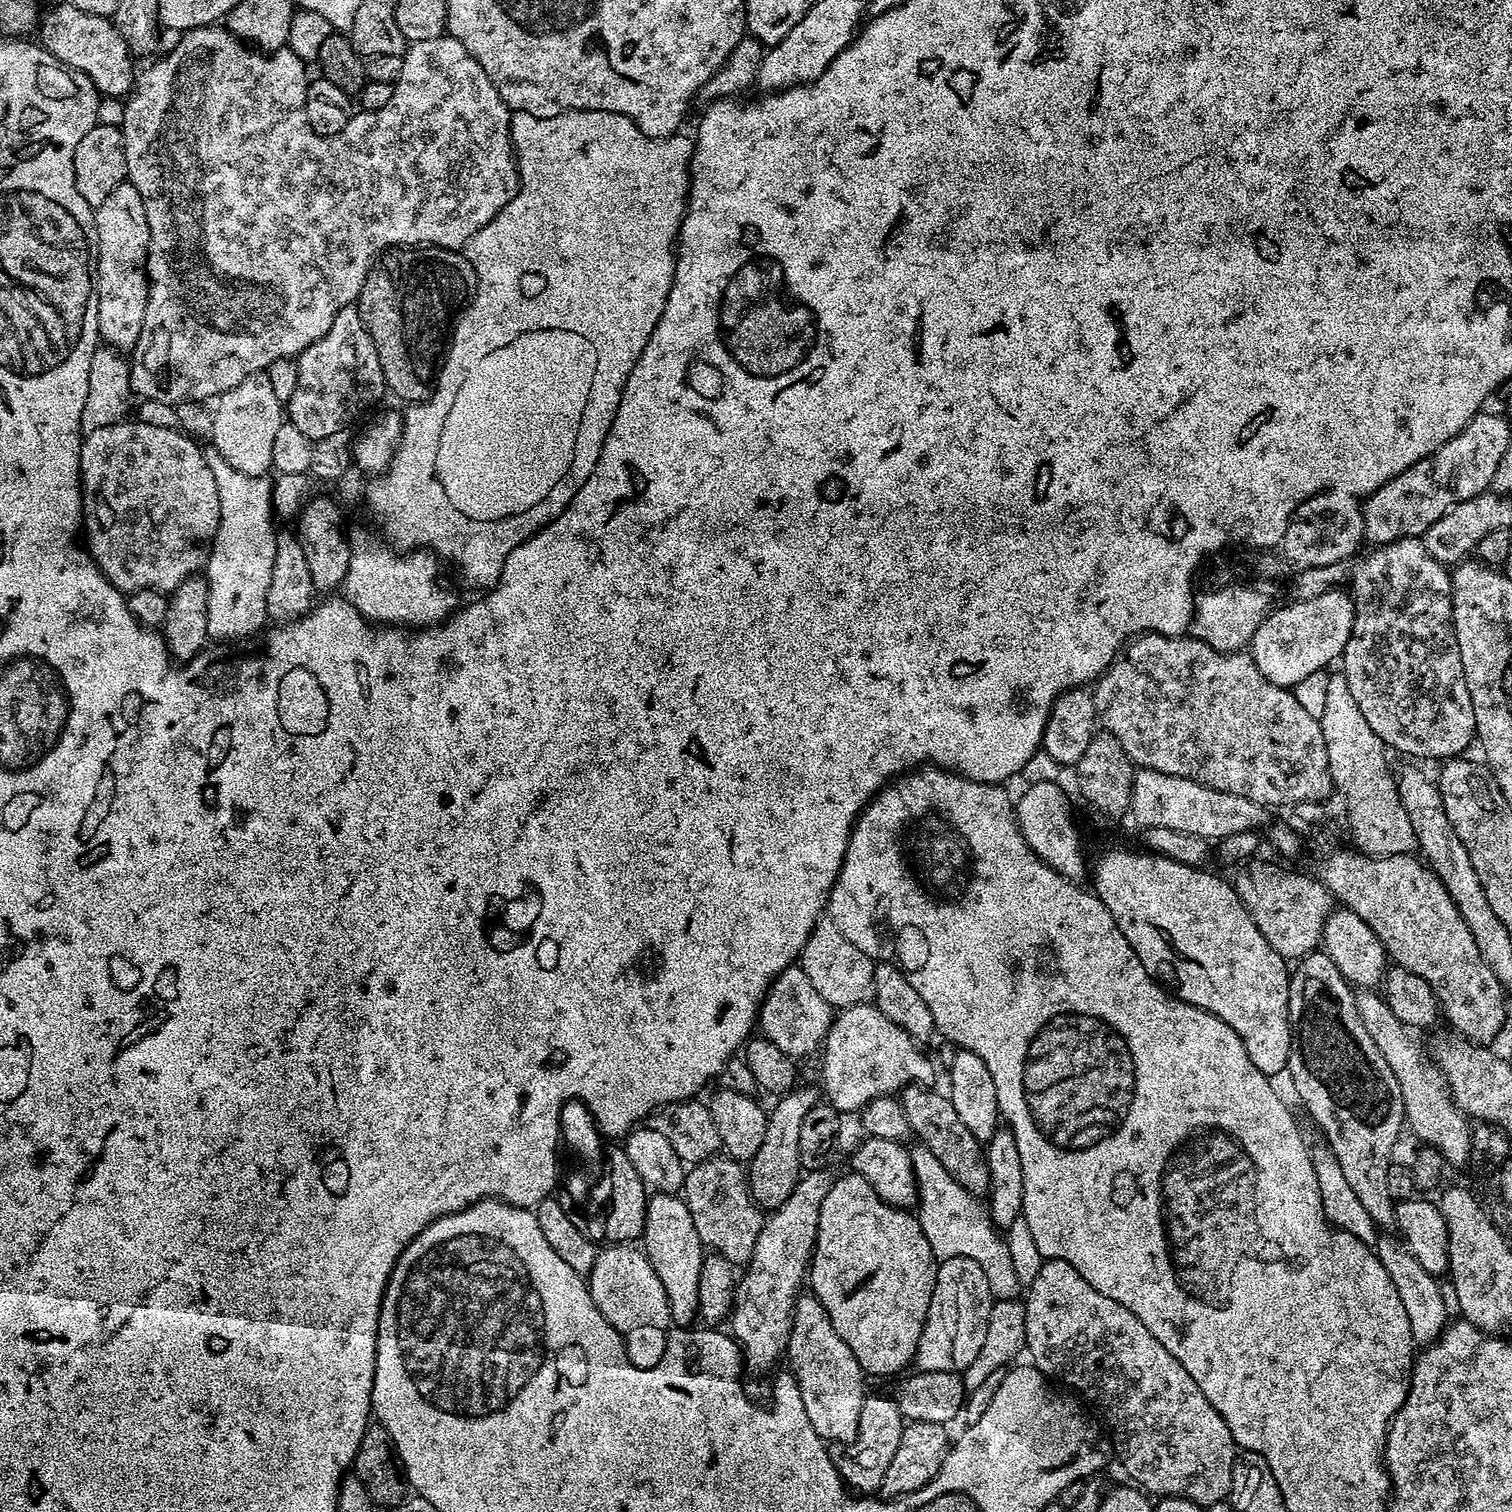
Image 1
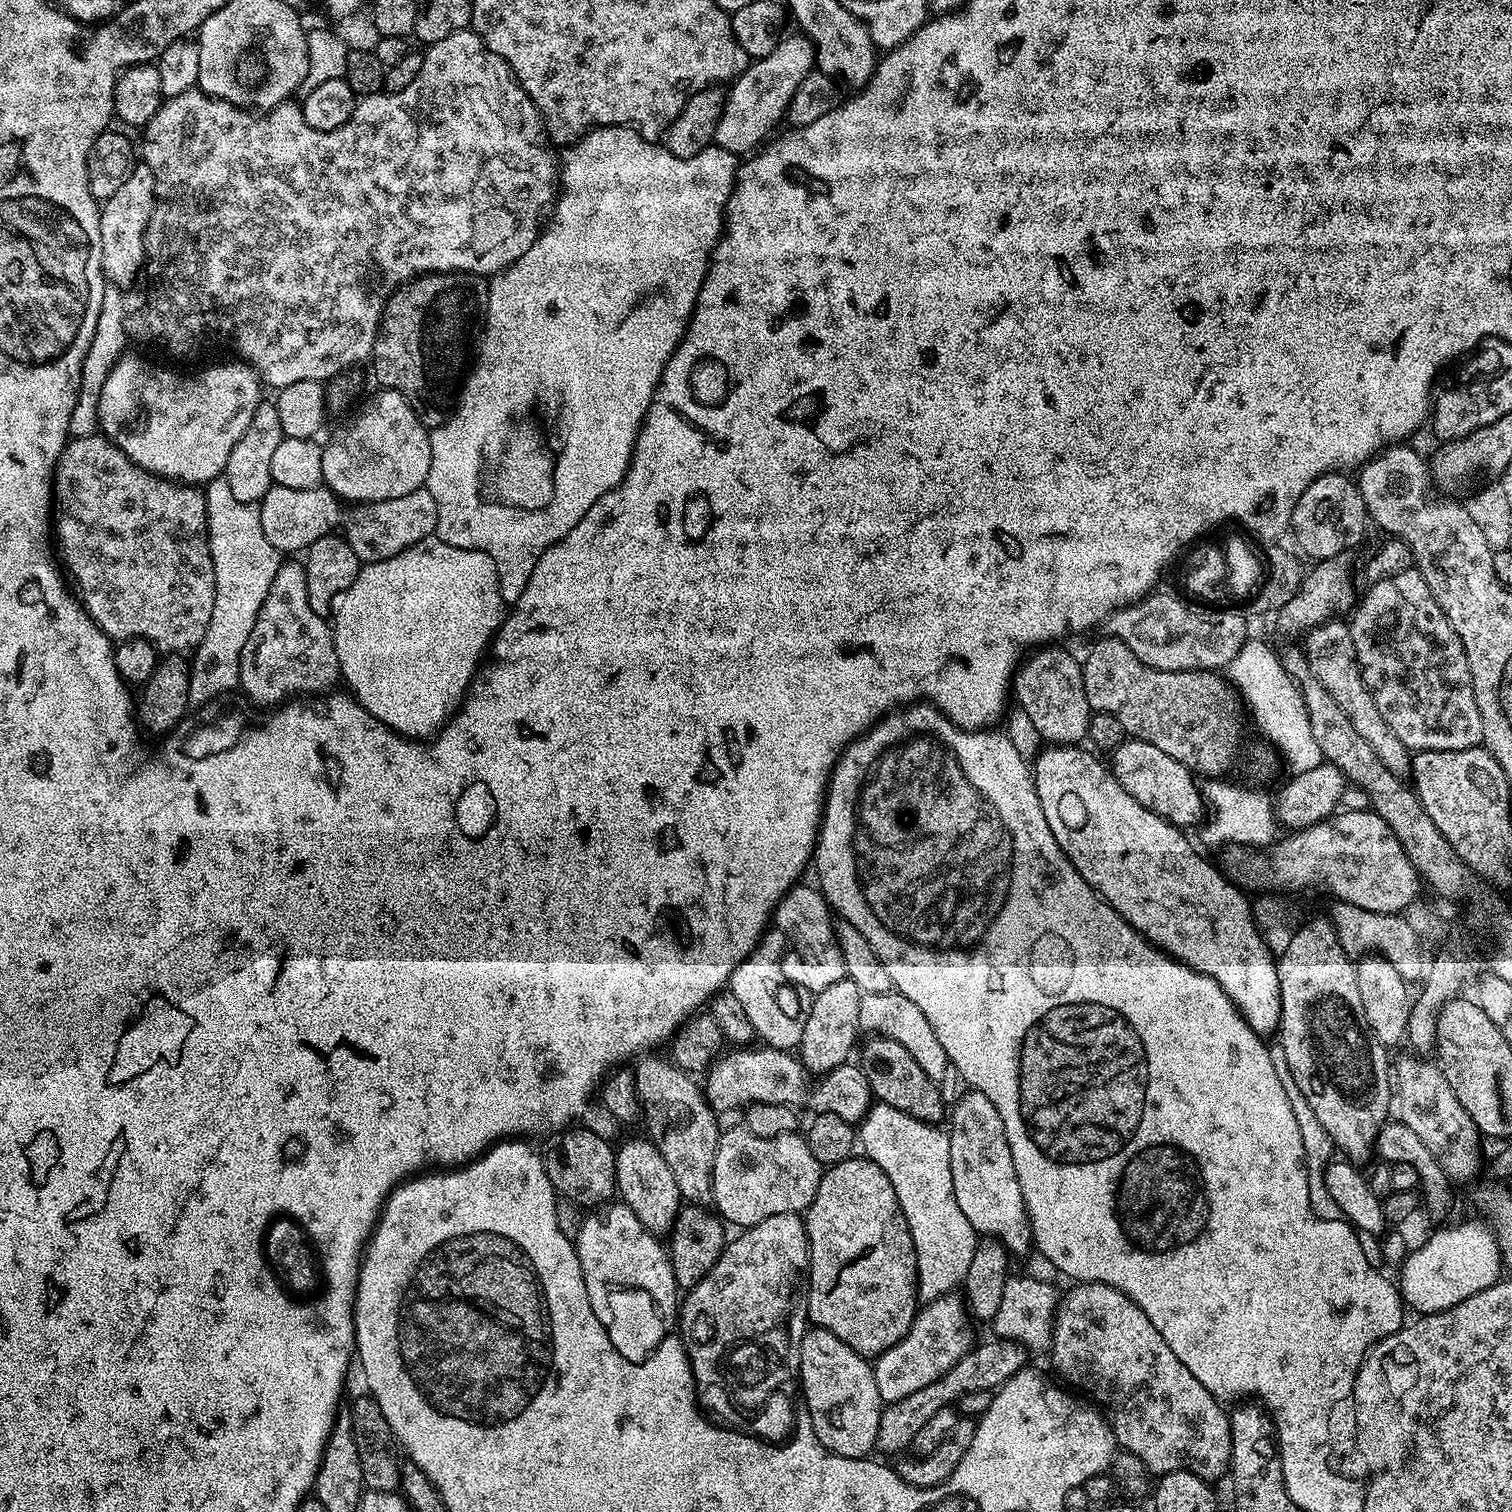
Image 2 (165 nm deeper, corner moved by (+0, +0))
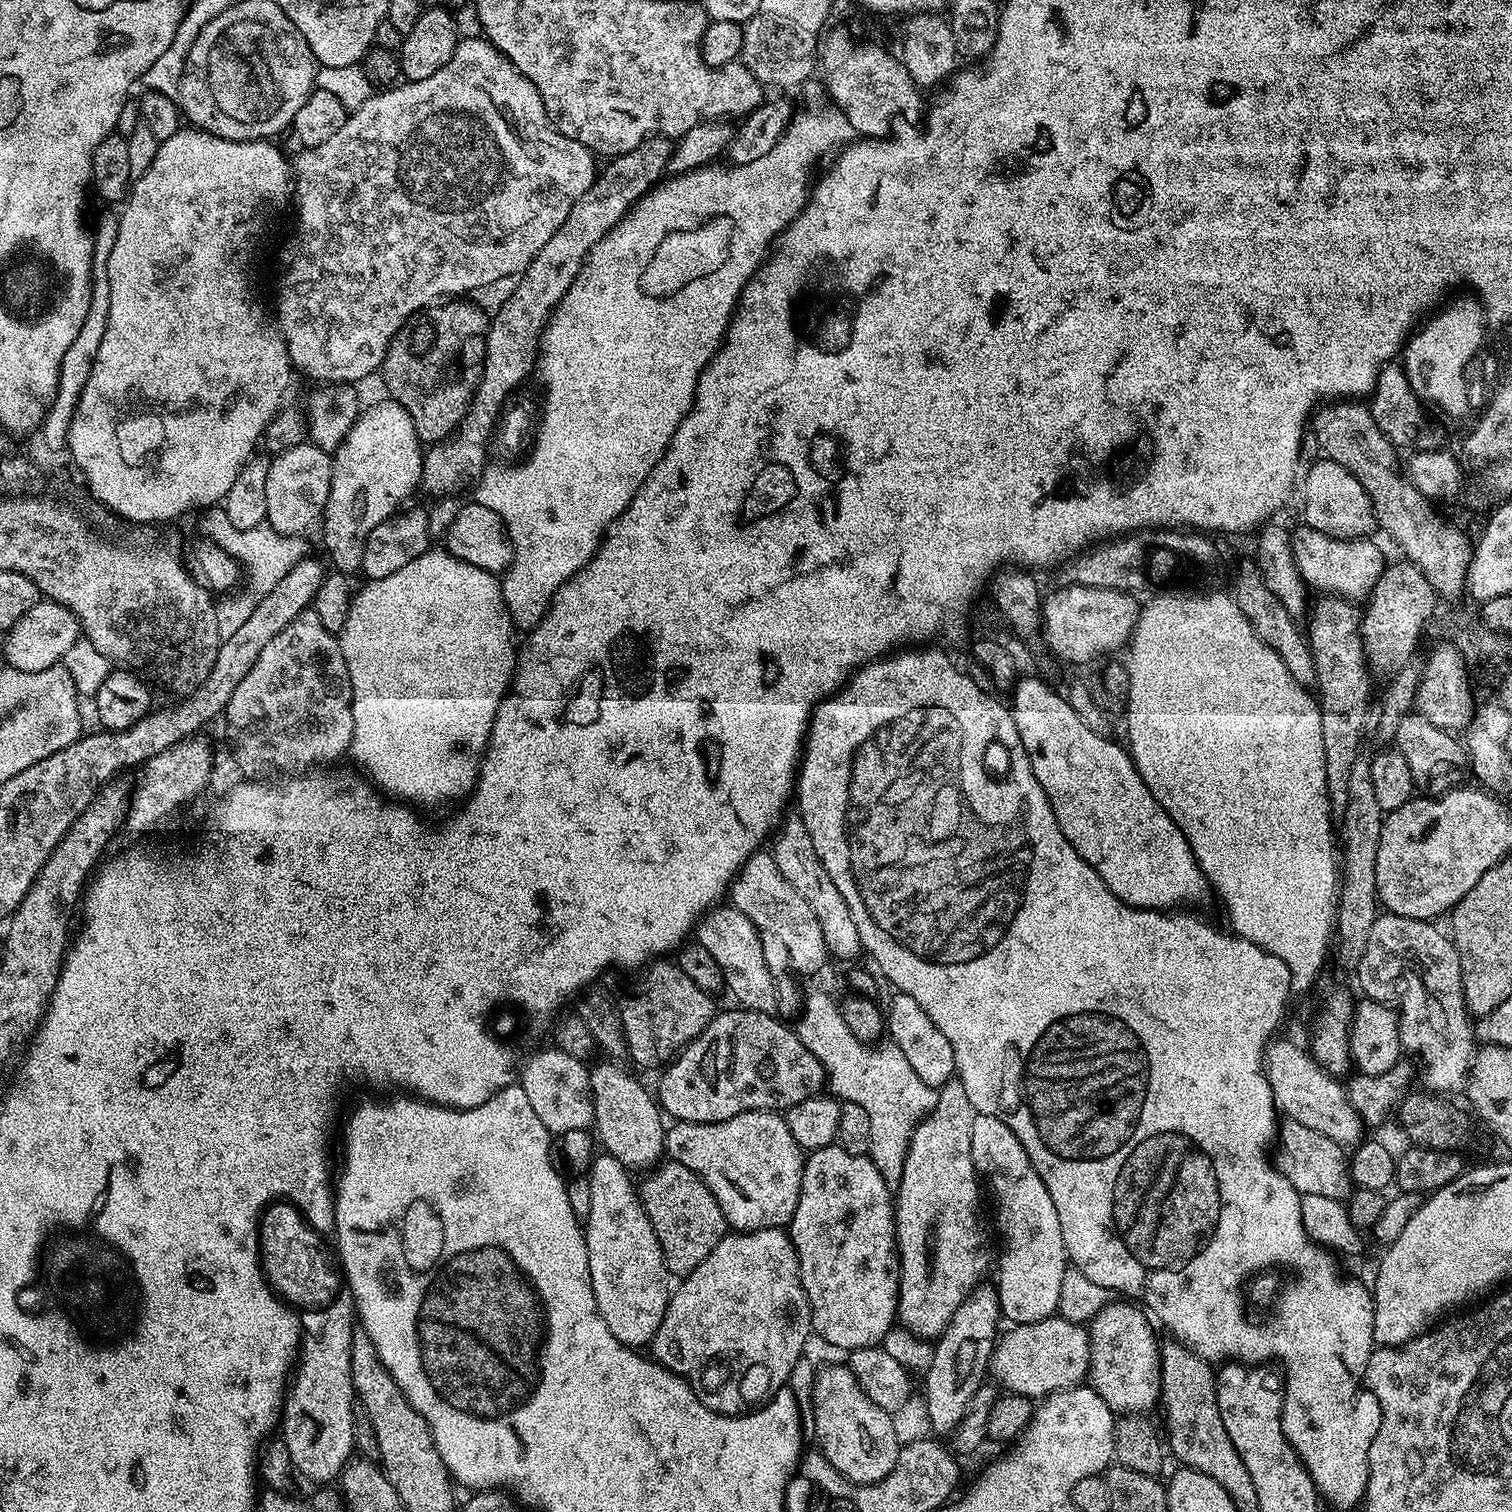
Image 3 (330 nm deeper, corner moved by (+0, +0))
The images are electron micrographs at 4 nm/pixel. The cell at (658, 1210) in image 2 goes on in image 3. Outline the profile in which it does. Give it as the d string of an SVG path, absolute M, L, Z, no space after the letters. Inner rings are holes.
M616 1062L604 1063L593 1067L590 1072L595 1139L607 1155L618 1158L625 1168L651 1169L665 1155L666 1120L657 1097L651 1091L648 1093L626 1069L620 1068L624 1066Z

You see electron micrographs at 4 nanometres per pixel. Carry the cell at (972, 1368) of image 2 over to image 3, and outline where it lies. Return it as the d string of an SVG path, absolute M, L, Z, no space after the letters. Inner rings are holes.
M1053 1314L1045 1320L1017 1324L1009 1329L999 1337L990 1361L991 1379L1001 1389L1033 1398L1047 1398L1054 1392L1085 1383L1092 1362L1092 1342L1084 1324L1075 1324Z

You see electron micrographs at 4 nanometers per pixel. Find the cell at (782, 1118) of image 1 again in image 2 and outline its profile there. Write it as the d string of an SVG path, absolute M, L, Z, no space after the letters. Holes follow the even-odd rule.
M848 979L834 982L834 986L826 986L826 990L815 993L811 997L812 1005L808 1008L808 1017L803 1017L802 1038L798 1049L798 1057L810 1074L823 1074L849 1063L851 1054L857 1047L856 1035L862 1029L858 1022L858 1004L861 993L858 986Z

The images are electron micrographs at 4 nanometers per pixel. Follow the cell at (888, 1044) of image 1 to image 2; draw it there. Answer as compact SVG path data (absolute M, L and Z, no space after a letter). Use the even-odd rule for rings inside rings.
M893 990L886 994L861 995L858 1022L865 1033L889 1036L894 1042L906 1046L906 1050L910 1050L910 1055L914 1057L914 1062L926 1070L931 1080L943 1081L943 1076L950 1072L948 1055L946 1050L942 1050L942 1042L938 1042L938 1034L934 1034L934 1026L926 1022L926 1014L922 1014L922 1010L918 1010L918 1006L901 992Z

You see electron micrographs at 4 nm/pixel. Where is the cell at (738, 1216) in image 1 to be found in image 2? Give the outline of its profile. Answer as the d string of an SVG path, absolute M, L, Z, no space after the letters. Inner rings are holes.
M644 1054L635 1061L636 1068L632 1070L642 1120L648 1123L646 1136L658 1154L666 1158L681 1197L693 1205L704 1206L712 1199L712 1163L722 1128L716 1125L717 1113L705 1100L701 1085L695 1082L697 1079L664 1060L659 1060L656 1054Z

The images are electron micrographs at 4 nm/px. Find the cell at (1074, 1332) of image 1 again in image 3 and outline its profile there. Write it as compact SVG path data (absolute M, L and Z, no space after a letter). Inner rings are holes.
M1132 1302L1108 1303L1102 1311L1097 1313L1095 1317L1087 1325L1088 1335L1092 1342L1092 1362L1090 1371L1086 1377L1087 1383L1093 1388L1096 1393L1102 1398L1102 1402L1106 1402L1106 1406L1110 1406L1113 1414L1148 1414L1151 1413L1152 1407L1157 1407L1160 1404L1160 1345L1161 1341L1156 1340L1156 1332L1152 1329L1153 1321L1150 1319L1149 1313L1143 1307L1137 1306Z

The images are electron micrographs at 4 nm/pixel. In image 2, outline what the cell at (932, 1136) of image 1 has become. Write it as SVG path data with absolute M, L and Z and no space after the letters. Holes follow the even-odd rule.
M872 1034L867 1039L865 1044L863 1041L859 1045L858 1056L860 1052L860 1059L858 1059L858 1065L865 1072L873 1097L879 1103L909 1113L920 1121L926 1121L928 1124L941 1123L943 1114L944 1117L946 1114L946 1104L944 1108L944 1102L938 1090L939 1085L937 1081L928 1077L926 1070L922 1070L922 1066L918 1066L918 1062L914 1062L910 1050L906 1050L906 1046L894 1042L889 1036Z

